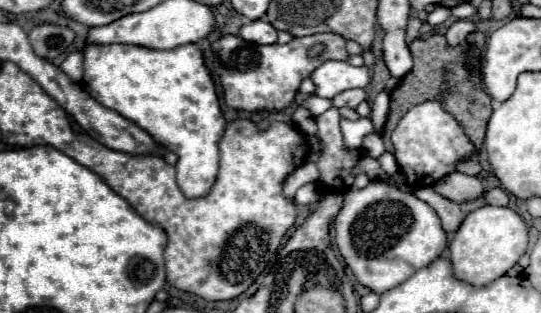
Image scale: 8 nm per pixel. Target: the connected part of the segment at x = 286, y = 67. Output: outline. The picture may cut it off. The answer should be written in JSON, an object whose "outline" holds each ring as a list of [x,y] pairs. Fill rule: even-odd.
{"outline":[[[321,33],[311,37],[293,37],[285,45],[257,45],[249,43],[237,35],[223,35],[215,43],[211,43],[213,53],[219,57],[219,77],[223,87],[223,101],[227,107],[237,111],[283,111],[289,107],[299,91],[299,85],[305,77],[309,77],[321,63],[327,59],[349,57],[345,49],[345,39],[335,33]],[[313,43],[323,43],[325,51],[309,59],[307,49]]]}

